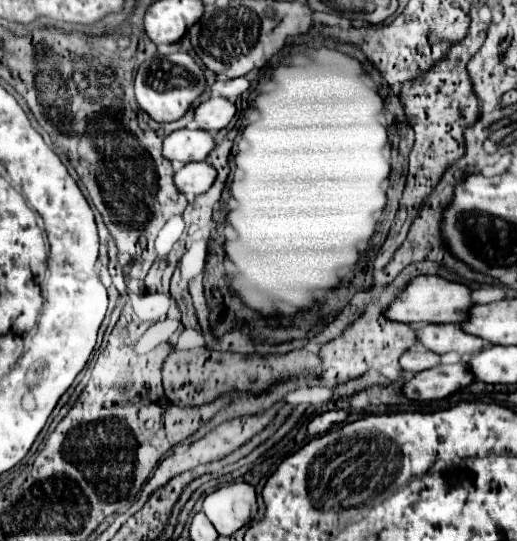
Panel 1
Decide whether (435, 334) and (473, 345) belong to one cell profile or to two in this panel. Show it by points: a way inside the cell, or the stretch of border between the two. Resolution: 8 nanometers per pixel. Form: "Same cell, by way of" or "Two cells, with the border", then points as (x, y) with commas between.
Same cell, by way of (453, 337)

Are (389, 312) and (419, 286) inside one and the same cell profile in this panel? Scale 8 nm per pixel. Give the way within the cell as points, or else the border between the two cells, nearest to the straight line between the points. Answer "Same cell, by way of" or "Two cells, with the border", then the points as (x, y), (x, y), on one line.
Same cell, by way of (395, 312)

